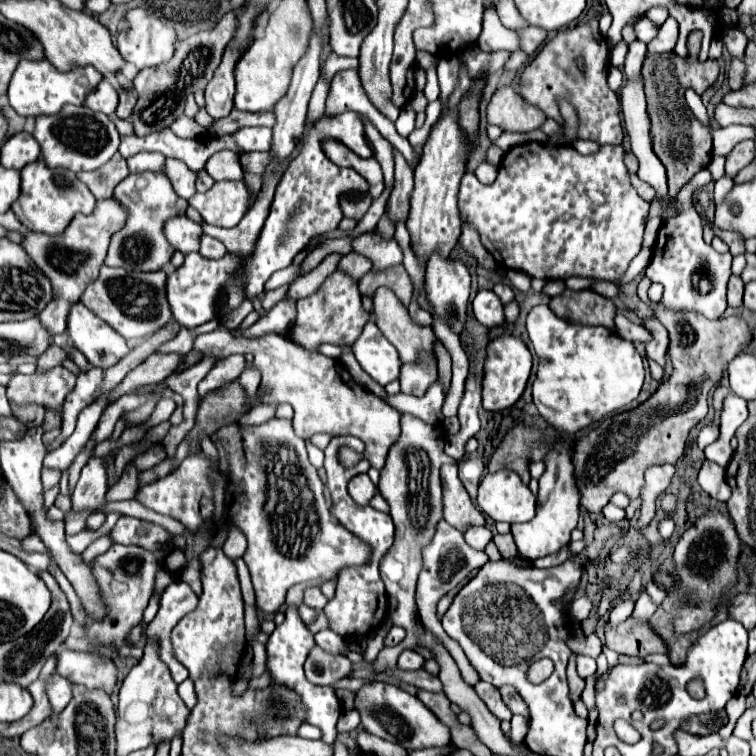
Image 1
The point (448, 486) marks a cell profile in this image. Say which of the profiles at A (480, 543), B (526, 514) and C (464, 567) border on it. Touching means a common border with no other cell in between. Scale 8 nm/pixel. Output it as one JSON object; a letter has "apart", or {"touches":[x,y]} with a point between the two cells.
{"A":{"touches":[473,525]},"B":{"touches":[480,509]},"C":{"touches":[452,526]}}

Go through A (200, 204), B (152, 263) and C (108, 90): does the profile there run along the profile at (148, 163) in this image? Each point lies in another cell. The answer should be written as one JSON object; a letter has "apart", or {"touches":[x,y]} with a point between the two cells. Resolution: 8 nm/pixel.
{"A":"apart","B":{"touches":[146,171]},"C":"apart"}

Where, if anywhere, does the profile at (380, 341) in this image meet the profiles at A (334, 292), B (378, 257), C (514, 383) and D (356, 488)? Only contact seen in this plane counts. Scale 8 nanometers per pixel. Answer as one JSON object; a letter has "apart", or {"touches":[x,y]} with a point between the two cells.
{"A":{"touches":[360,333]},"B":"apart","C":"apart","D":"apart"}

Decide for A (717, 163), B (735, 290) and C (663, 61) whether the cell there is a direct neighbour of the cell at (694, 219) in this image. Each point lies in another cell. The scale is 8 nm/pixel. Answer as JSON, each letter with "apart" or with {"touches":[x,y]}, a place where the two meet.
{"A":{"touches":[710,173]},"B":{"touches":[726,289]},"C":{"touches":[689,180]}}

